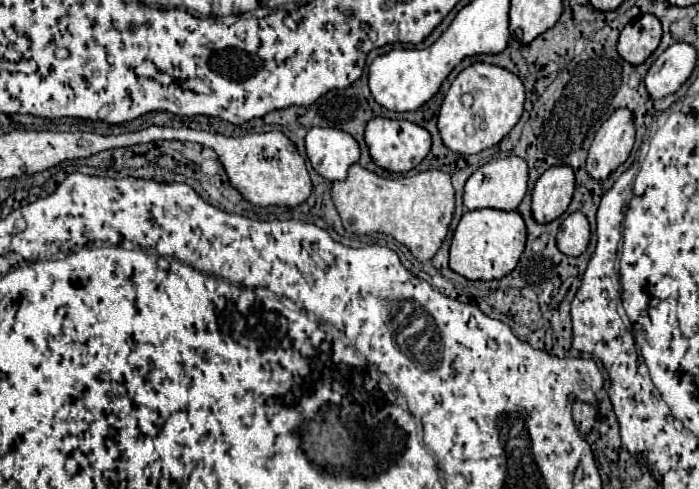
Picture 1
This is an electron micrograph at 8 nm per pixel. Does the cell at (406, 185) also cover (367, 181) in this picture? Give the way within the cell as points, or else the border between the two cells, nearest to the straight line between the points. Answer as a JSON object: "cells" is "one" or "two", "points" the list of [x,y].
{"cells":"one","points":[[386,184]]}

